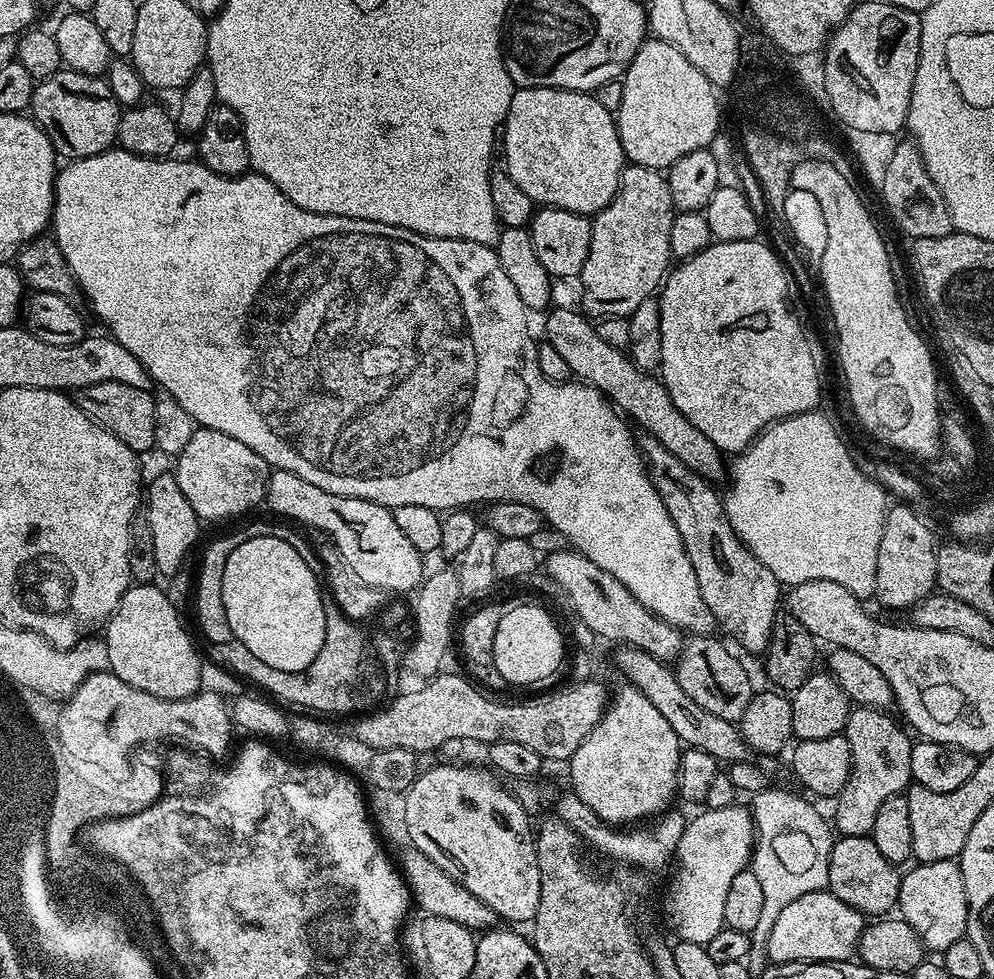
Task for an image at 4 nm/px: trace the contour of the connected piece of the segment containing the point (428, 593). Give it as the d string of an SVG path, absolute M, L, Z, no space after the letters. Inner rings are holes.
M455 567L444 568L436 572L421 583L414 593L416 601L410 604L410 616L416 619L416 641L411 642L406 653L406 664L412 667L420 678L431 678L441 671L440 663L448 652L448 647L454 644L454 624L452 628L452 615L456 607L462 604L460 595L460 582Z

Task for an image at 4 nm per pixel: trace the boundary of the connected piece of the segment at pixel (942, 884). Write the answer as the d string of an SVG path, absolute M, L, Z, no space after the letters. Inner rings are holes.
M956 860L917 863L900 878L899 915L913 928L929 953L943 954L946 946L965 939L967 894L965 873Z

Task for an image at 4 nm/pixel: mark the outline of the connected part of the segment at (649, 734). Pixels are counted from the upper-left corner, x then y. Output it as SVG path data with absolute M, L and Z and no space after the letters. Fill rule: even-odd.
M623 686L611 697L604 710L604 717L594 726L591 734L578 746L571 760L567 761L568 776L572 779L571 791L594 810L598 818L615 826L626 826L644 822L647 816L656 818L665 811L677 795L676 771L680 768L682 745L678 734L670 730L670 722L658 714L654 702L646 698L637 688Z

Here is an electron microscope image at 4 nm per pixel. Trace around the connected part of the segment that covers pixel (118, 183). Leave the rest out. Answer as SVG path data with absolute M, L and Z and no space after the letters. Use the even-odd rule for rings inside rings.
M113 146L102 154L94 154L90 158L73 160L67 166L61 167L56 174L56 205L52 207L51 231L54 233L56 245L62 250L66 262L70 266L72 276L75 278L79 291L84 292L86 299L92 303L92 312L105 324L107 331L112 339L117 340L134 358L142 362L142 366L150 374L150 378L157 385L161 384L165 388L167 395L182 410L186 410L192 419L196 421L201 428L210 430L222 430L222 434L230 434L230 438L238 438L242 446L250 446L254 454L258 454L273 469L281 468L290 474L298 474L298 478L306 478L306 482L314 482L314 486L322 486L330 494L342 494L343 496L357 496L363 500L369 500L375 504L380 504L383 508L398 509L402 506L426 506L437 510L460 510L465 506L476 506L483 500L495 502L497 500L509 500L510 502L522 502L522 506L534 506L541 514L543 523L554 531L560 531L565 535L567 543L575 551L581 552L594 566L602 566L606 574L618 578L634 598L642 602L655 616L661 616L667 624L674 624L679 628L682 622L692 622L696 617L698 610L703 605L702 594L698 590L698 578L694 574L694 566L690 566L690 558L684 549L682 538L678 534L678 526L670 518L658 490L653 486L652 480L647 474L646 465L643 456L640 455L637 437L632 437L633 429L629 421L614 407L608 397L591 386L577 386L572 382L557 382L548 380L538 370L538 358L536 357L537 341L532 341L528 337L528 328L524 325L524 315L526 309L522 298L518 298L518 290L506 278L506 270L502 270L502 262L498 262L495 247L469 240L439 240L433 236L423 236L417 232L411 232L405 228L395 228L386 226L382 222L366 222L365 220L355 220L354 218L342 218L341 216L323 216L317 212L307 212L302 210L302 206L294 206L270 178L260 176L251 170L239 176L224 176L220 172L210 171L199 159L176 160L177 158L157 158L154 156L139 156L133 152L127 152L124 148ZM547 452L560 452L560 465L556 468L553 476L539 476L532 467L536 464L539 456L544 456Z

